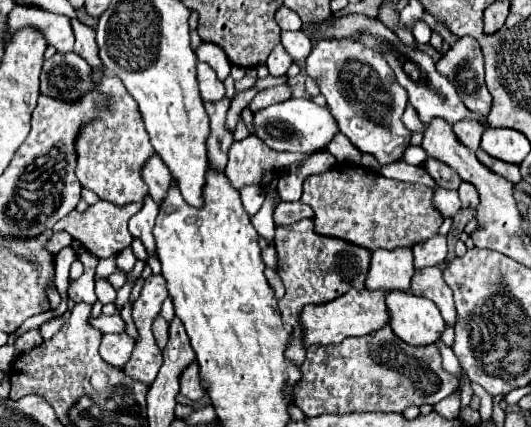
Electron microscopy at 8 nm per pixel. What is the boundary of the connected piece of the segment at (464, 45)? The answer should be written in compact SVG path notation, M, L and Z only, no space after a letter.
M459 38L457 44L449 48L445 56L441 56L441 60L435 62L435 66L453 82L457 94L469 110L481 112L483 116L489 114L491 94L483 80L481 48L477 48L477 42L473 38Z

